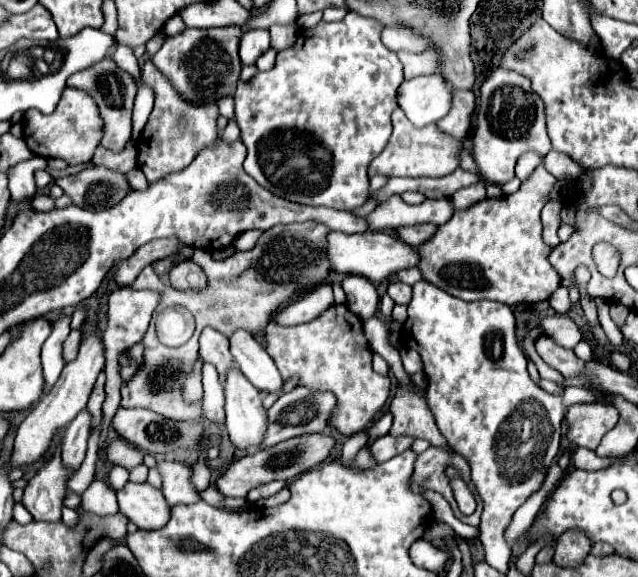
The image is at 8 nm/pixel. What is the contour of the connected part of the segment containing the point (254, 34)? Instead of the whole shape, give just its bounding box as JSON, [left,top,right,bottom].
[239,30,269,64]

